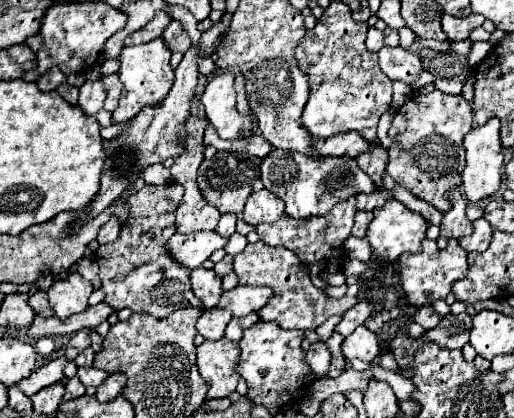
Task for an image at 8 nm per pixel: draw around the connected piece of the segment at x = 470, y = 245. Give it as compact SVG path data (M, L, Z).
M485 219L473 221L473 227L475 227L473 235L459 239L459 245L461 245L465 251L469 251L469 253L471 253L471 251L479 251L479 253L481 253L481 251L485 251L485 249L489 247L493 229L491 229L489 221L485 221Z

